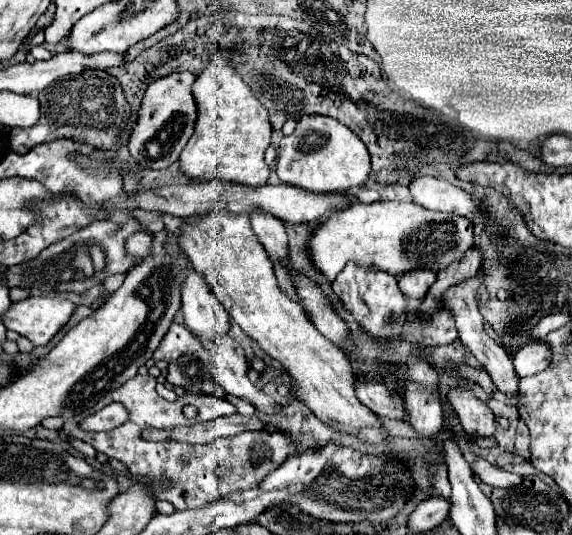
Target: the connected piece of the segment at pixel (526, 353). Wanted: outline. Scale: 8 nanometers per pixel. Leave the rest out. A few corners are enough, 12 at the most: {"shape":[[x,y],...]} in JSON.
{"shape":[[533,341],[513,355],[519,377],[549,365],[549,349]]}

